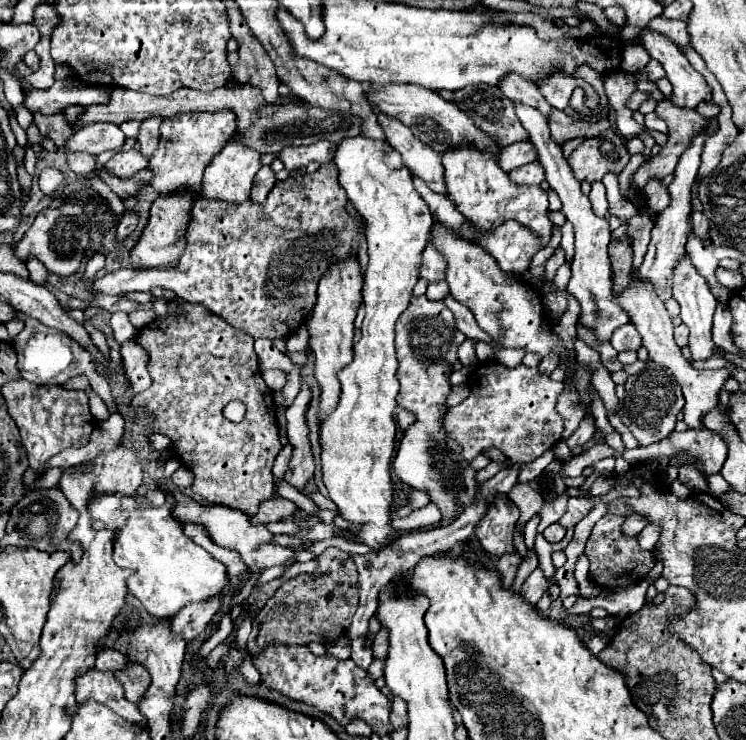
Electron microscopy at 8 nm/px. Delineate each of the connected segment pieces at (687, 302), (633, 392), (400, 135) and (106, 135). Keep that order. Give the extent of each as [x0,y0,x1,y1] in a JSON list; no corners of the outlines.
[[672,253,716,359],[620,363,684,445],[378,113,446,195],[60,123,126,155]]

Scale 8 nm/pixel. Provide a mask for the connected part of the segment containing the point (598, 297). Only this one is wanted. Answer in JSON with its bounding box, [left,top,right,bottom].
[514,103,628,341]

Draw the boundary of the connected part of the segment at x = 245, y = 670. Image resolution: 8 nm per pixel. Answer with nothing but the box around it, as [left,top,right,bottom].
[240,653,260,683]

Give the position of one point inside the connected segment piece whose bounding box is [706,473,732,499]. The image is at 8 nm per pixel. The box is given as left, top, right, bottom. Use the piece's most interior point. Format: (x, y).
(718, 487)

